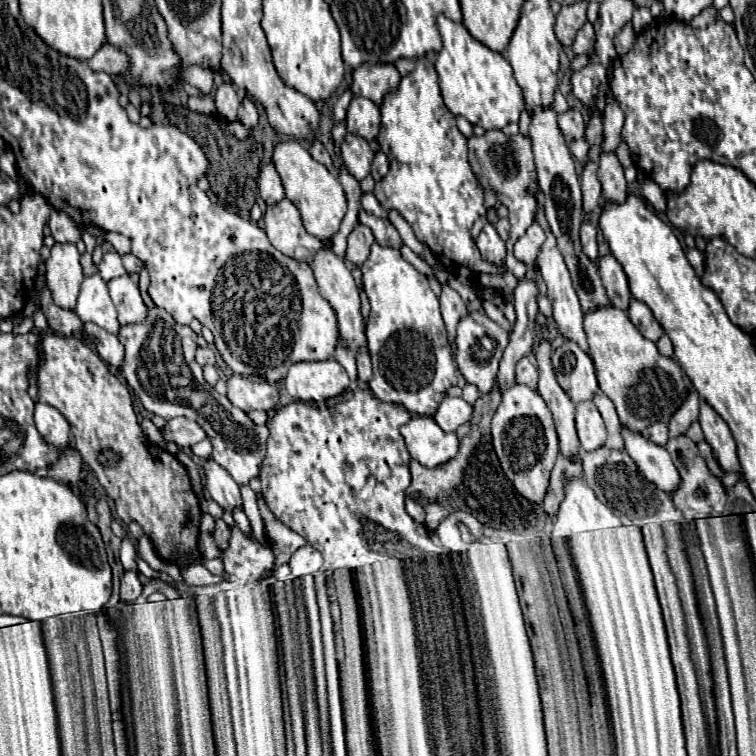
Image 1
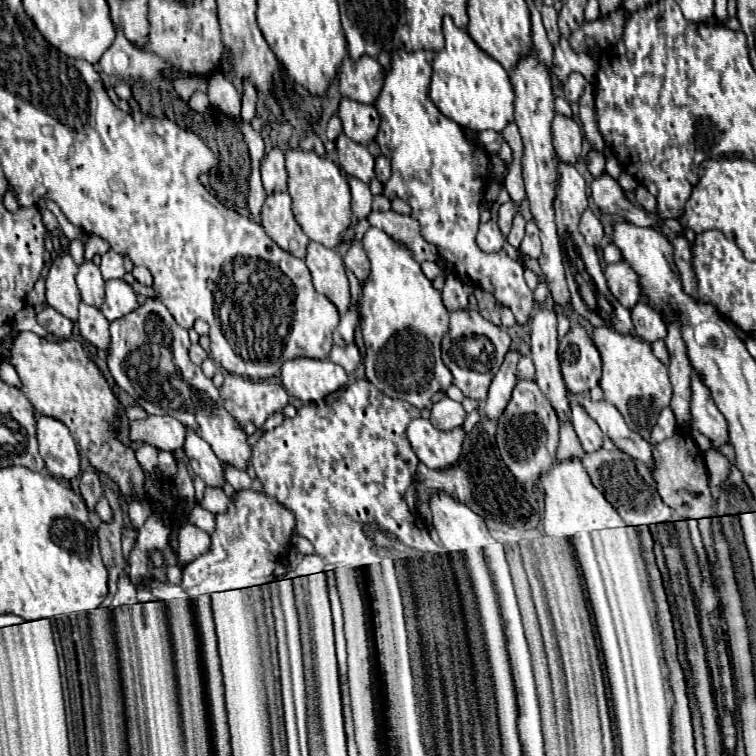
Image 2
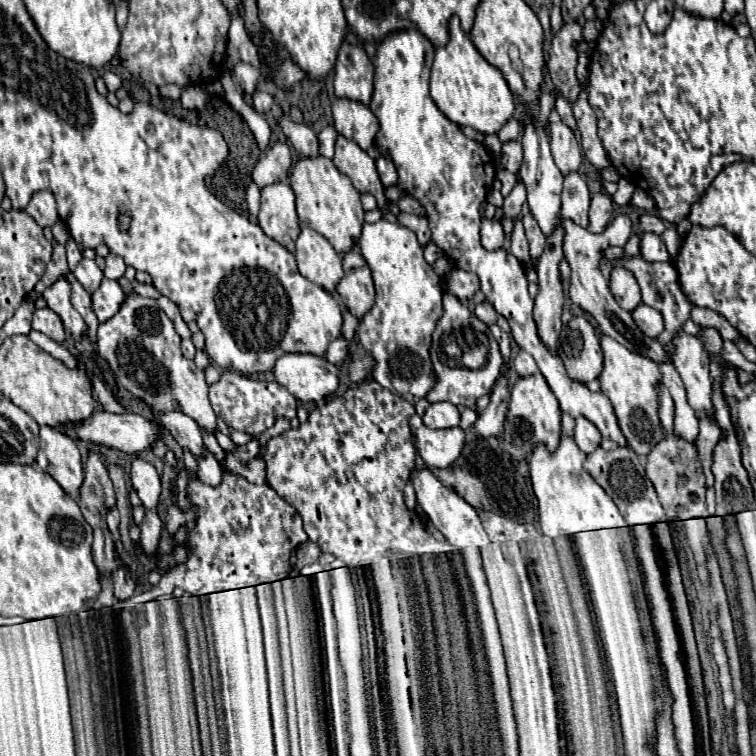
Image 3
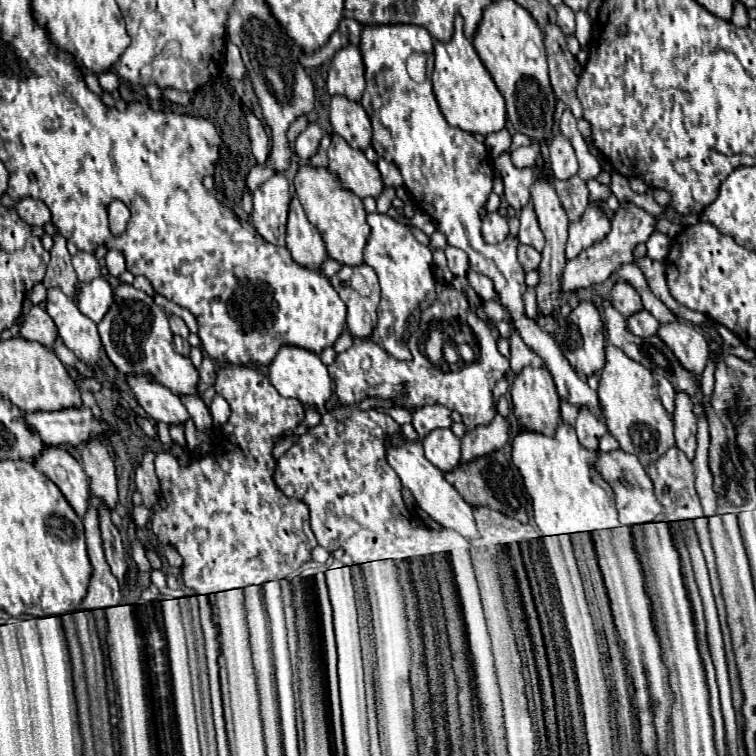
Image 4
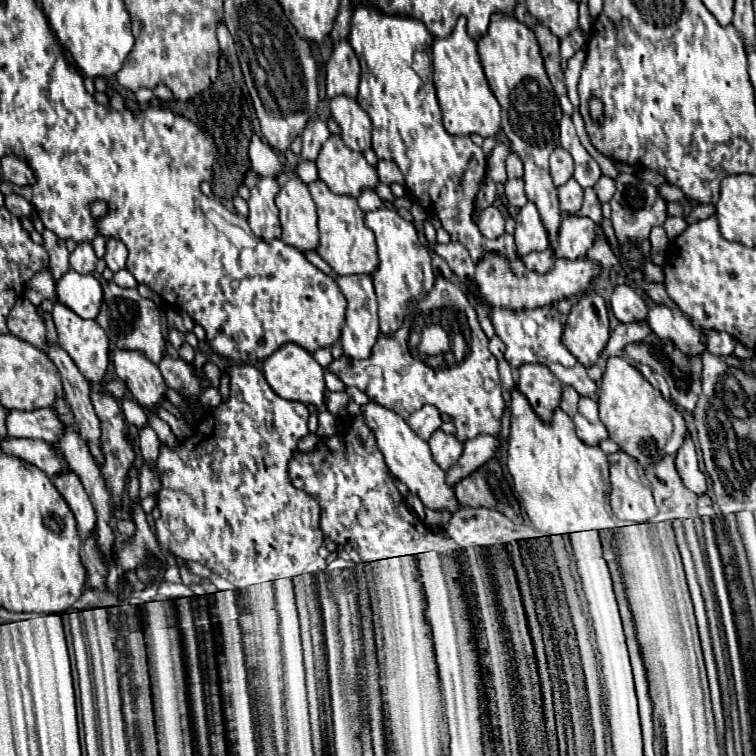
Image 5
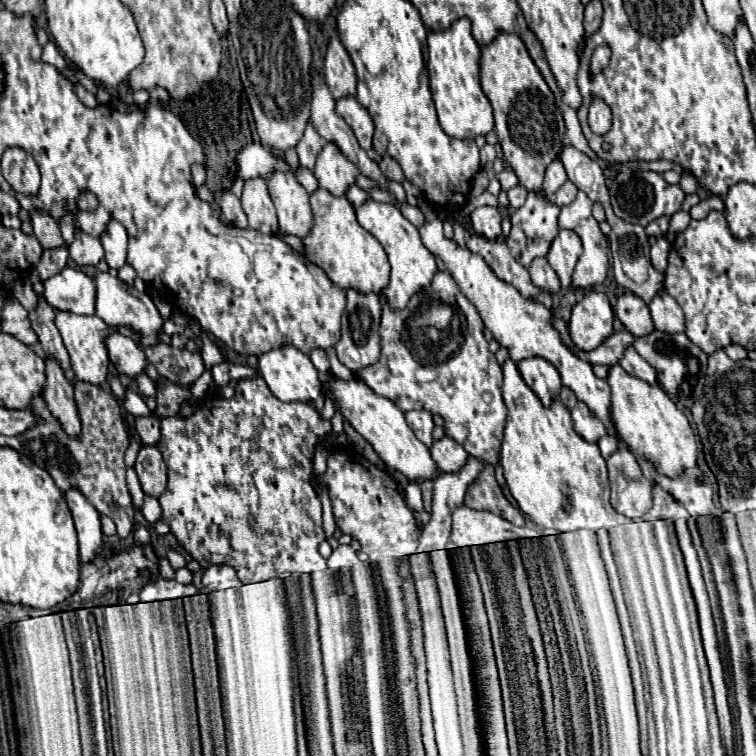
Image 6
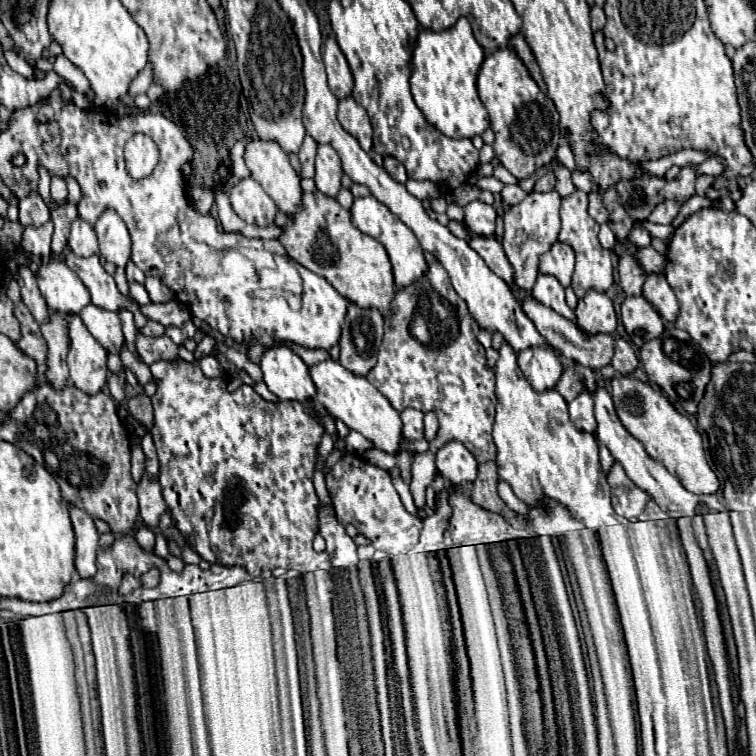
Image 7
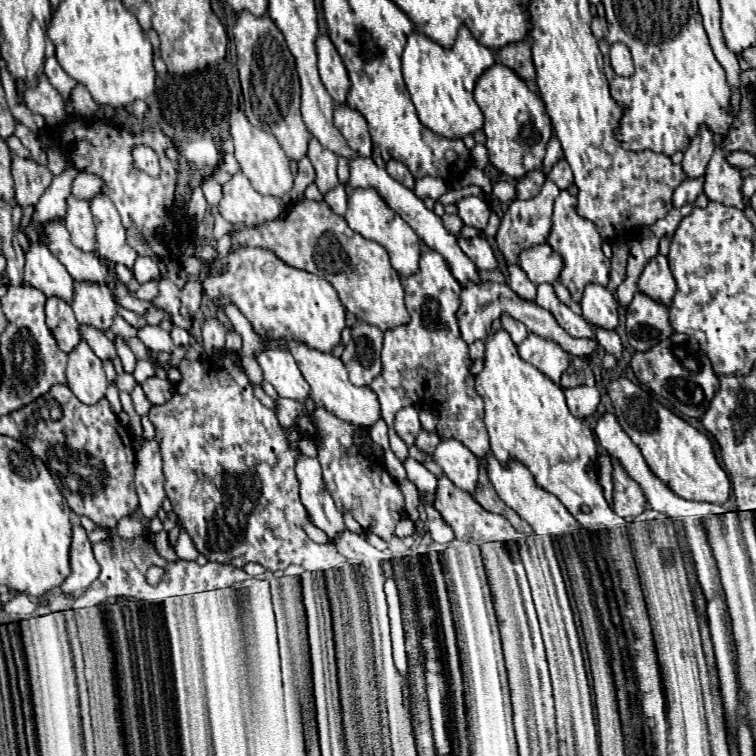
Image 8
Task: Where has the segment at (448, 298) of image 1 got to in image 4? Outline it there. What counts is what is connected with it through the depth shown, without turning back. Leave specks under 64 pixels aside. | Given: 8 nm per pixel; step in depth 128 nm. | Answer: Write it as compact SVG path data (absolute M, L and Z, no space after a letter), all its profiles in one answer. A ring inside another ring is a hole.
M468 270L466 278L468 278L468 284L476 290L476 294L478 294L482 300L496 300L496 292L494 292L494 288L492 288L492 280L488 280L486 276L480 276L480 274L474 272L474 270Z

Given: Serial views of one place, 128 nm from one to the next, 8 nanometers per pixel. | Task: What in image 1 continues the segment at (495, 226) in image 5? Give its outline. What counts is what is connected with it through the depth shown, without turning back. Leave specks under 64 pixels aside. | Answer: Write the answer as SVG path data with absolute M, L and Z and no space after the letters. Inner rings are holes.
M486 224L476 240L476 246L480 250L480 254L484 256L484 260L488 262L494 262L498 266L504 264L504 258L506 258L506 246L504 246L504 240L498 236L496 228L492 224Z

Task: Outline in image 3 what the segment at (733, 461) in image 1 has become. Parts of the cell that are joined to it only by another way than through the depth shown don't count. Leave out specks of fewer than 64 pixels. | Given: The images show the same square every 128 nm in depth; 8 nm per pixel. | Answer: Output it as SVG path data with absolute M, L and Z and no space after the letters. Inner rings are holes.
M676 334L674 350L672 350L672 362L676 364L680 378L686 388L688 404L694 408L698 418L714 416L714 404L712 404L712 380L708 370L708 354L702 348L700 340L692 334Z

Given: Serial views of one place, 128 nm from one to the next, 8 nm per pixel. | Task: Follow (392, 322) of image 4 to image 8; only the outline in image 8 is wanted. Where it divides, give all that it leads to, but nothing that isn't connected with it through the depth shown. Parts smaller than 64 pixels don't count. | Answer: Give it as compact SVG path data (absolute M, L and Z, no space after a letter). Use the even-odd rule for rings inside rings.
M356 188L354 194L348 198L348 212L344 218L354 232L358 232L364 238L374 240L382 248L386 248L386 252L390 254L390 262L392 262L394 270L402 276L402 280L408 278L410 274L418 272L418 260L420 260L420 244L418 242L420 242L420 238L400 216L396 216L396 212L392 212L388 208L388 204L382 200L382 196L374 188Z

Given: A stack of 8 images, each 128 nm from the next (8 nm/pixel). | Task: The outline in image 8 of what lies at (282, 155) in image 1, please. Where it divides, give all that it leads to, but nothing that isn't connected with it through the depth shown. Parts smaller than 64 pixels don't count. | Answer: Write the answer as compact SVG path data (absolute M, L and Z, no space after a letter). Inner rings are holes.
M304 198L288 208L284 218L264 222L256 228L242 228L234 234L234 244L272 248L286 264L318 274L336 288L350 314L378 326L380 330L396 328L410 320L404 306L404 286L388 260L388 252L380 244L350 230L346 220L334 214L324 200L316 202Z

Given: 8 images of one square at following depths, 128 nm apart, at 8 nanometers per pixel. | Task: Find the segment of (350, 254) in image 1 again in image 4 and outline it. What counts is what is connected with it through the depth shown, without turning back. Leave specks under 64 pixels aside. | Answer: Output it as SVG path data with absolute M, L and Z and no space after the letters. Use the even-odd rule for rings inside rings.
M368 264L360 266L342 266L332 278L330 278L334 290L344 300L348 308L348 330L354 338L368 338L372 334L372 328L376 326L376 308L380 302L380 286L376 272ZM360 274L368 286L368 296L360 294L352 286L352 276Z

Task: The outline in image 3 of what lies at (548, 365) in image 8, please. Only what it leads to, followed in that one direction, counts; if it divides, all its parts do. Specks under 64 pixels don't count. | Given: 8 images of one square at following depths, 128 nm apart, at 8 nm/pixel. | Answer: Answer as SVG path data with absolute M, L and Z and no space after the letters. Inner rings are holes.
M542 374L518 378L518 382L514 384L506 422L504 422L502 444L504 444L504 450L510 454L510 458L516 462L526 460L538 444L544 444L548 452L554 452L558 448L560 444L560 406Z

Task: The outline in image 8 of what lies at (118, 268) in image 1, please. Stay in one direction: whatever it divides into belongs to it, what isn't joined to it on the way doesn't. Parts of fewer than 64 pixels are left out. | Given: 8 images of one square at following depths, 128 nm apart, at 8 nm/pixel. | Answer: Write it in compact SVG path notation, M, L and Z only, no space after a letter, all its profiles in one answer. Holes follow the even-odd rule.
M98 194L90 200L90 206L96 222L96 238L98 238L96 252L112 264L124 264L132 268L138 254L132 246L126 244L126 228L122 226L120 214L112 204L112 200Z

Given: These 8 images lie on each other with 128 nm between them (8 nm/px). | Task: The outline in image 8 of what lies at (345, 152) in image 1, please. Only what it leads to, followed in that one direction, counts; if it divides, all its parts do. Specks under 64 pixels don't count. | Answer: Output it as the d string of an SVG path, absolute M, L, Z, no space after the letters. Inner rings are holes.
M312 138L308 146L308 158L316 168L316 186L322 194L338 186L338 176L336 176L338 156L332 150L324 148L316 138Z

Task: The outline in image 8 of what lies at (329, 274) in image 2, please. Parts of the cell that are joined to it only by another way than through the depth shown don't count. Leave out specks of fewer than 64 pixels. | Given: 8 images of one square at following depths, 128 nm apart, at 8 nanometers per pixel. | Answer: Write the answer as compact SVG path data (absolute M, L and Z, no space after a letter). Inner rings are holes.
M234 112L230 116L230 138L234 142L234 154L240 164L240 170L248 176L248 180L252 182L256 192L284 198L292 190L294 176L290 172L290 162L288 162L282 146L278 144L278 140L272 134L252 126L248 122L248 118L244 116L244 112Z

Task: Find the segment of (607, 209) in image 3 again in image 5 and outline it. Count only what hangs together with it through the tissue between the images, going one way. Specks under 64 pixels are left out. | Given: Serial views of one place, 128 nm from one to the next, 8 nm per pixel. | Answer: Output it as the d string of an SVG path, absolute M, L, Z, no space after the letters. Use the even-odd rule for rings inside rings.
M564 216L554 256L566 260L576 260L584 256L598 238L596 230L598 230L596 222L586 216Z

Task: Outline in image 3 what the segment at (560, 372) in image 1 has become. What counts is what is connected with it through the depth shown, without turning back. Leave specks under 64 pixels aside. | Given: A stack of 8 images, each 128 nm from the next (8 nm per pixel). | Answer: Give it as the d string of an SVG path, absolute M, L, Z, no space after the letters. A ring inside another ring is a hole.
M574 316L560 334L558 356L574 382L588 384L602 372L602 348L594 326L584 316Z

